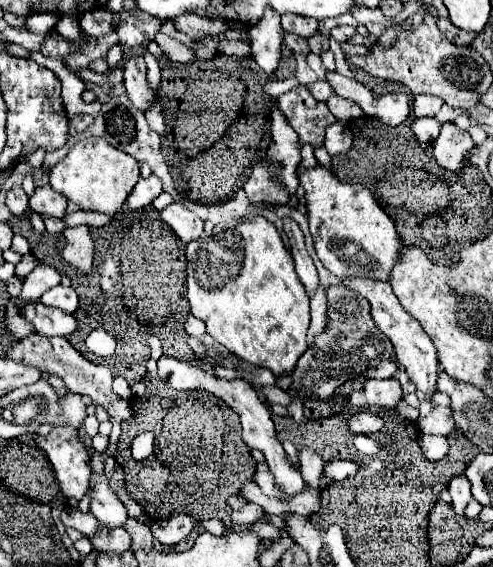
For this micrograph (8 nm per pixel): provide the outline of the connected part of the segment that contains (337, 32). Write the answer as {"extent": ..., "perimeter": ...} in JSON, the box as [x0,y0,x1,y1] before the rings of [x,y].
{"extent":[330,25,356,43],"perimeter":[[[344,25],[344,27],[334,27],[330,31],[330,35],[338,41],[338,43],[344,43],[344,41],[348,41],[352,35],[356,33],[356,29],[354,27],[350,27],[350,25]]]}

